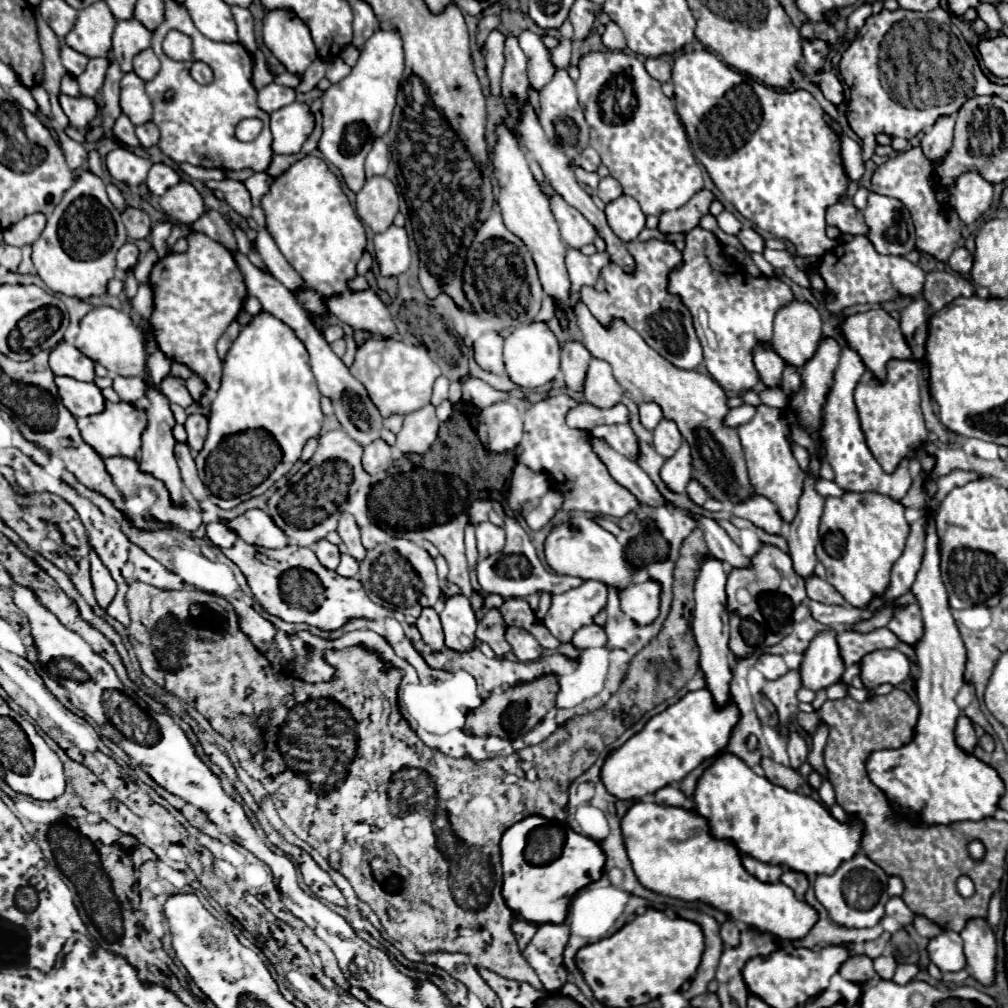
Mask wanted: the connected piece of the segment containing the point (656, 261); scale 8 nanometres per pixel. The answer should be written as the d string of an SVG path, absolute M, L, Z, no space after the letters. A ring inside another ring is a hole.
M632 240L628 242L628 252L636 260L636 270L628 274L626 270L620 270L616 262L608 262L600 272L606 290L582 290L582 300L602 324L608 324L612 318L624 318L662 358L676 368L696 370L702 364L702 346L692 326L692 314L676 294L668 294L668 274L682 266L682 250L672 242Z

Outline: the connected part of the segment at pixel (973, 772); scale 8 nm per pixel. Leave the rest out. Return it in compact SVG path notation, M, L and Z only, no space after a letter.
M932 510L926 518L924 558L912 584L912 594L916 596L924 622L924 634L914 646L916 664L920 668L920 678L916 680L920 706L916 736L908 746L872 752L866 762L866 770L870 780L890 798L898 812L910 818L920 818L926 824L950 824L960 820L992 818L1000 808L1004 782L992 766L978 760L974 754L960 750L954 740L954 726L960 716L956 694L964 684L966 648L952 618L948 594L940 578L940 548L934 516L936 512Z

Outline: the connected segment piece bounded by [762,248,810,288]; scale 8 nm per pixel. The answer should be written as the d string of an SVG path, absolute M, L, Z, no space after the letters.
M766 248L766 250L762 252L762 256L764 256L774 268L780 268L780 270L784 272L784 276L788 276L790 280L794 280L794 282L800 284L800 286L810 288L810 282L808 282L806 272L802 272L802 270L798 270L798 268L794 266L794 258L792 258L790 252L786 252L786 250L768 250L768 248Z

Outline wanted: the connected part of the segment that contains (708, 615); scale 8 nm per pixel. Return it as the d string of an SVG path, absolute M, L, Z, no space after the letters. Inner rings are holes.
M706 556L700 562L700 570L694 582L694 598L696 598L696 608L694 608L694 620L692 620L692 632L696 638L696 644L700 648L700 668L706 674L706 688L712 692L716 704L726 704L730 698L730 662L728 662L728 596L726 596L726 570L724 562L720 562L714 556Z

